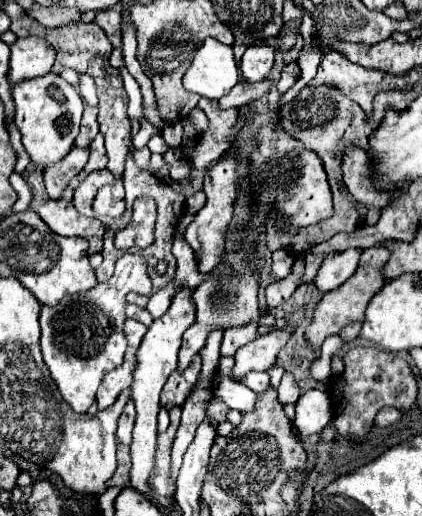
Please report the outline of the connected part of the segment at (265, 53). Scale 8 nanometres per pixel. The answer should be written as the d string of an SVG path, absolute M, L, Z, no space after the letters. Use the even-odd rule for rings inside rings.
M250 46L240 62L240 72L246 82L260 82L268 76L274 64L274 50L270 46Z

